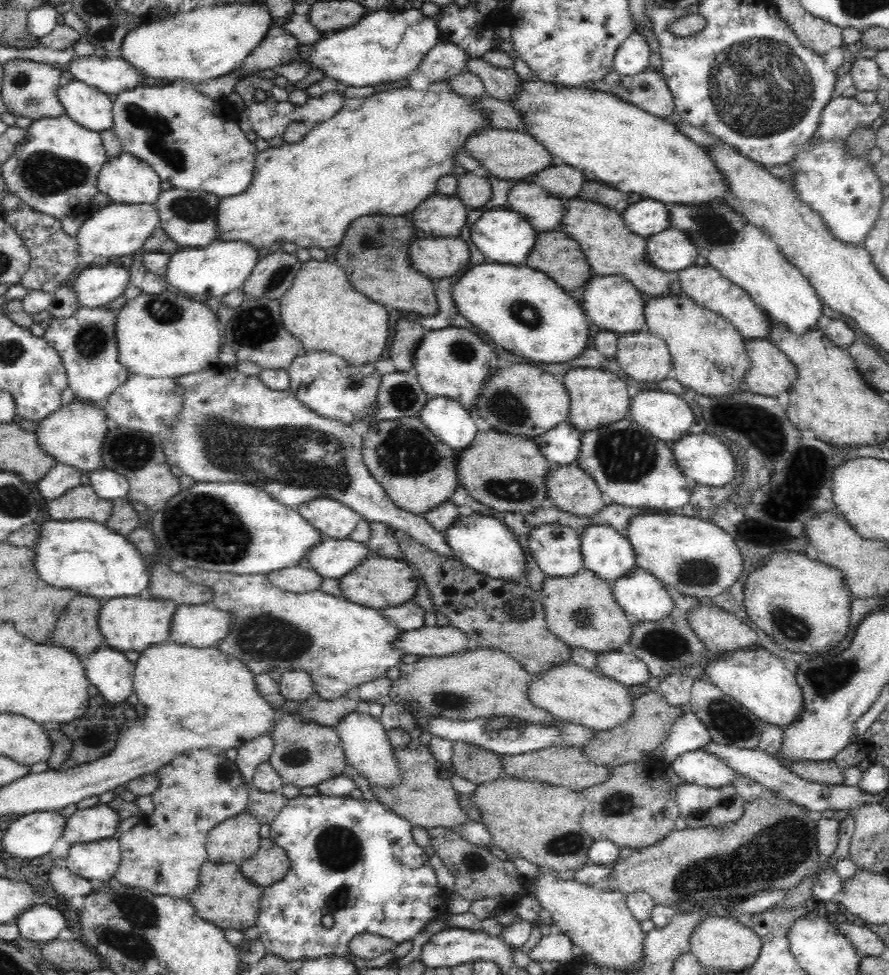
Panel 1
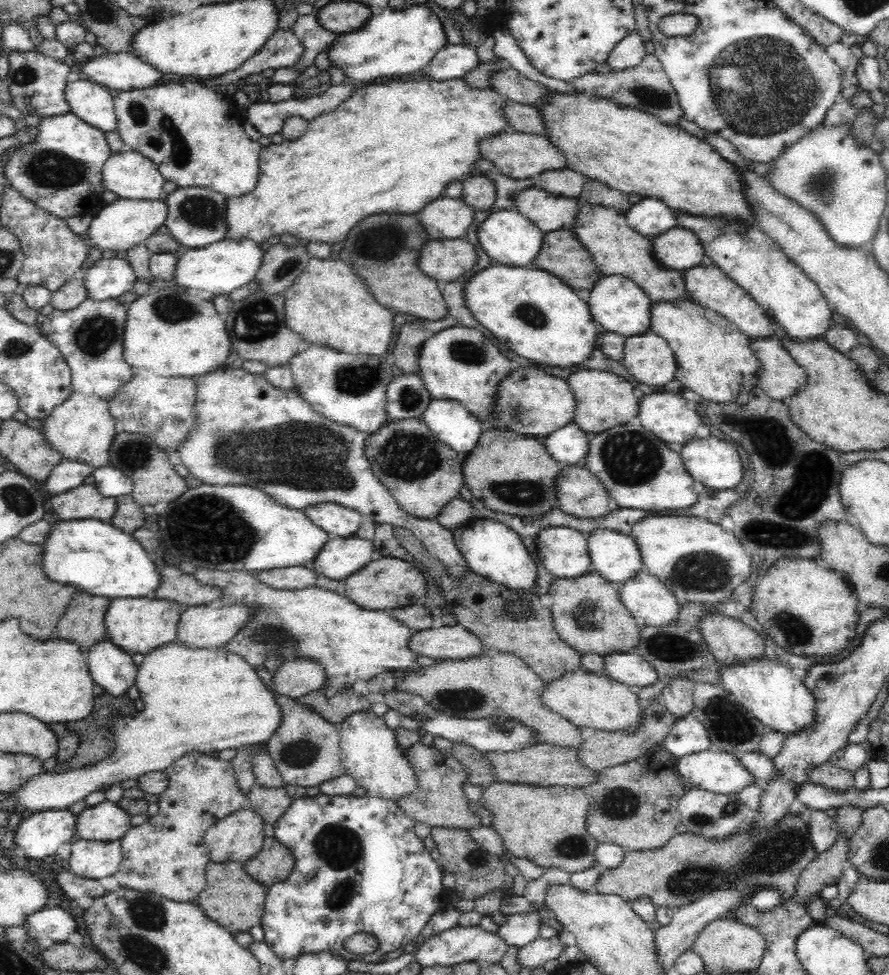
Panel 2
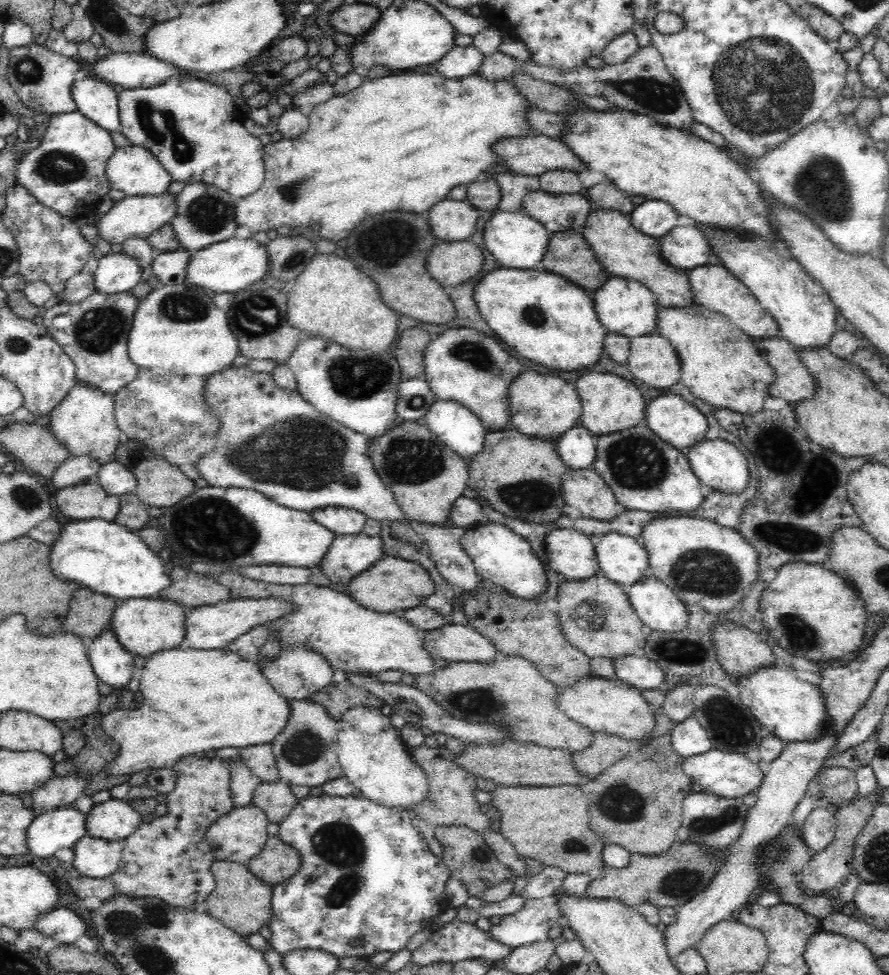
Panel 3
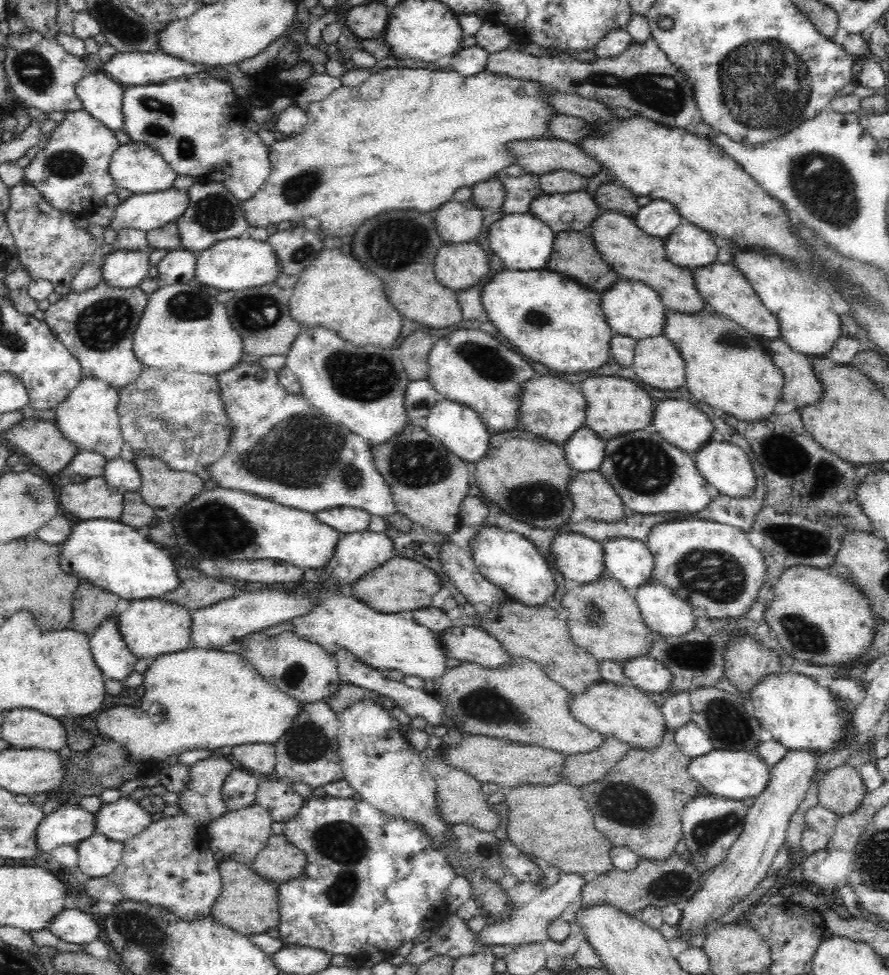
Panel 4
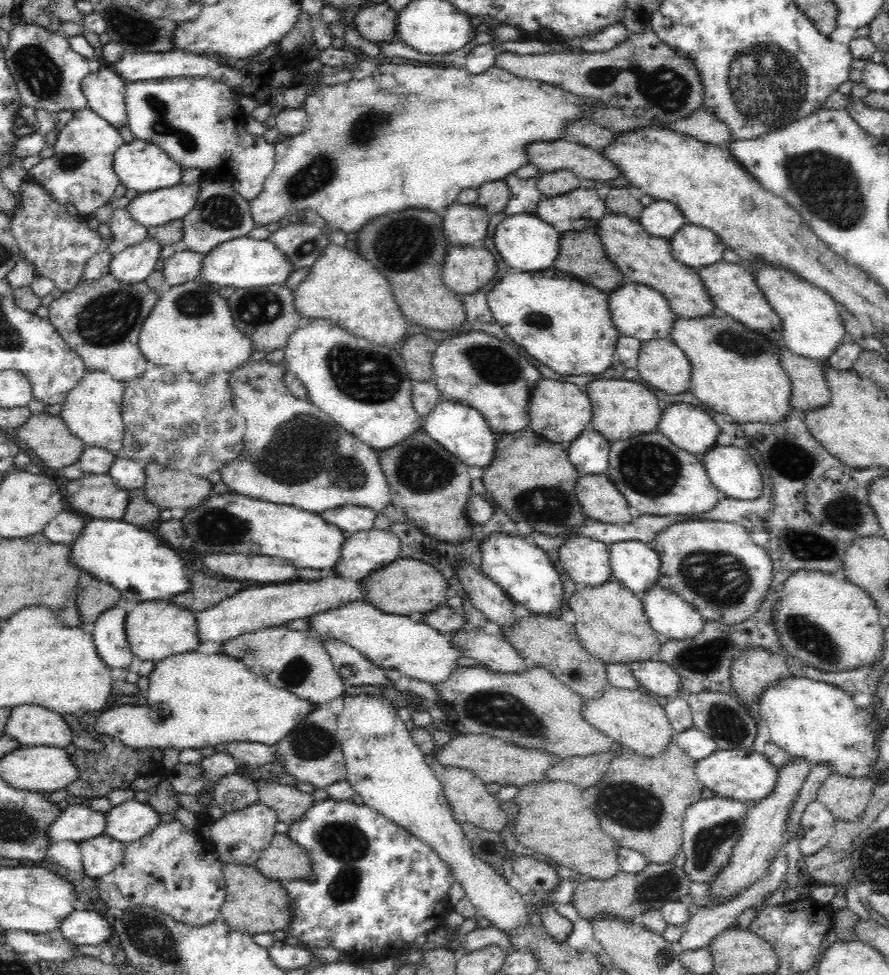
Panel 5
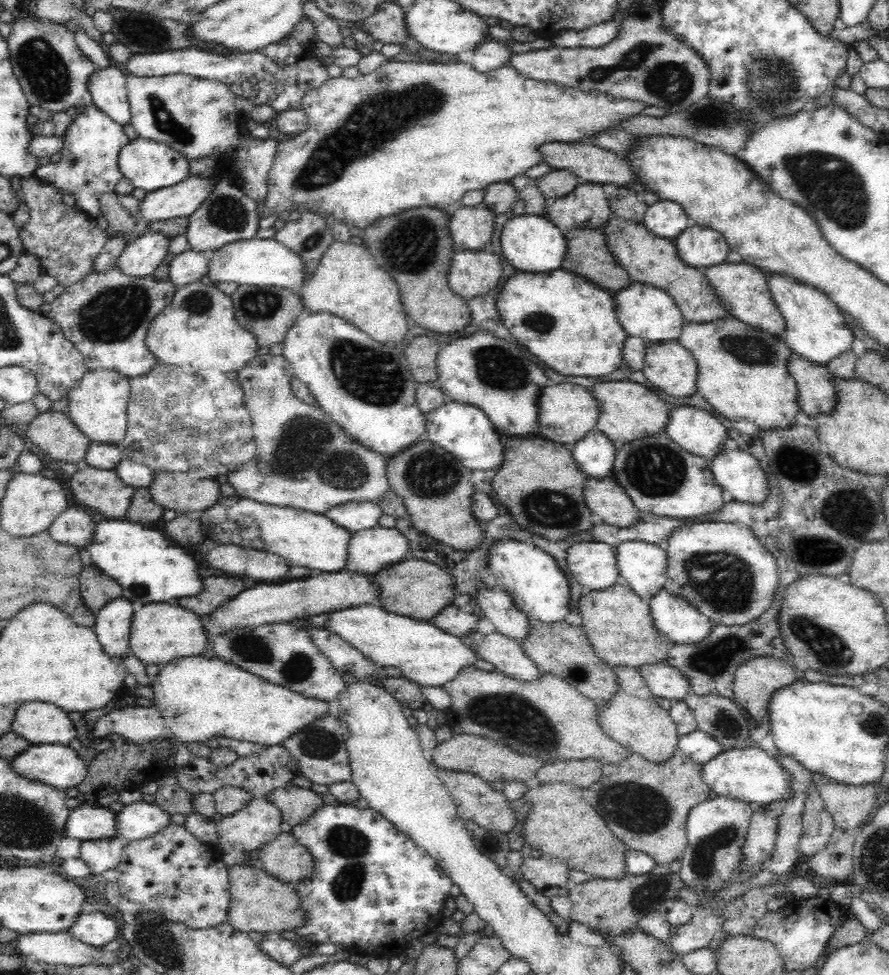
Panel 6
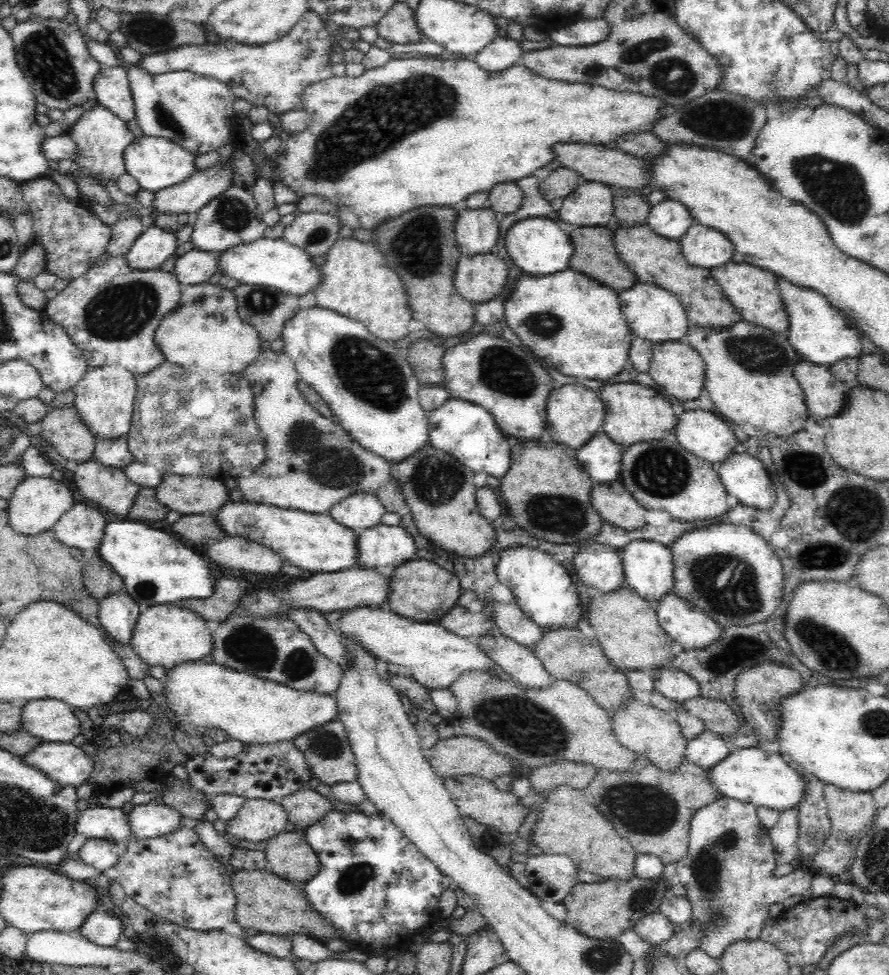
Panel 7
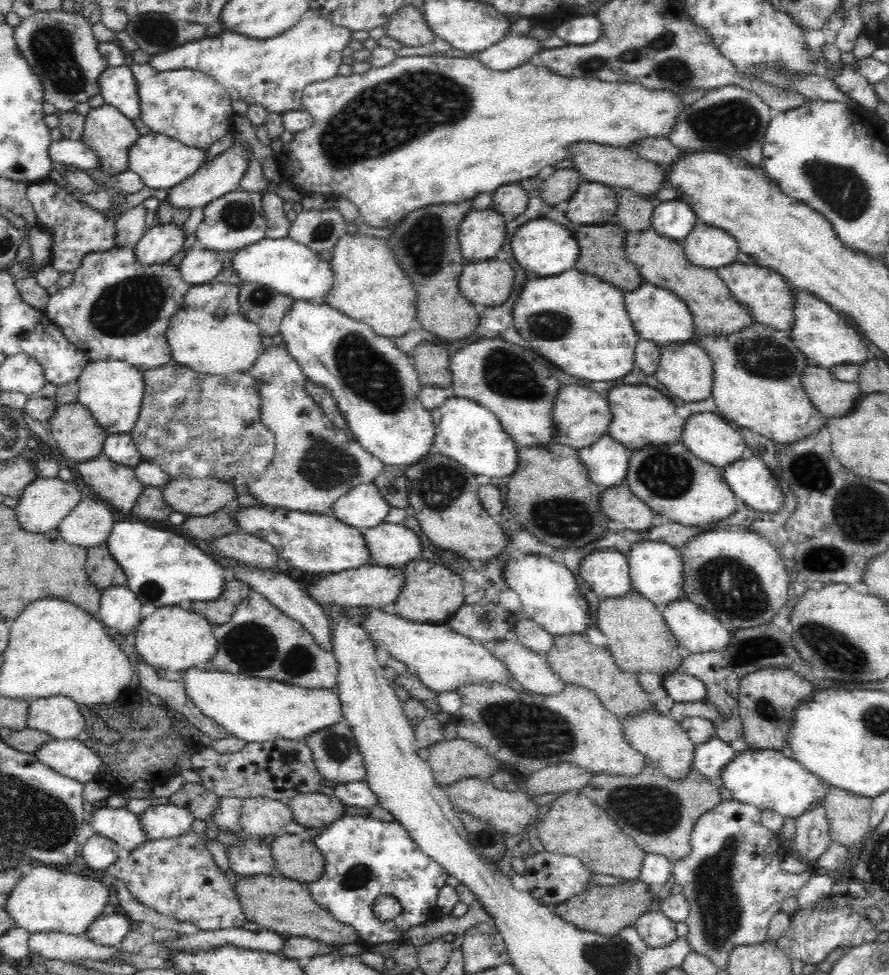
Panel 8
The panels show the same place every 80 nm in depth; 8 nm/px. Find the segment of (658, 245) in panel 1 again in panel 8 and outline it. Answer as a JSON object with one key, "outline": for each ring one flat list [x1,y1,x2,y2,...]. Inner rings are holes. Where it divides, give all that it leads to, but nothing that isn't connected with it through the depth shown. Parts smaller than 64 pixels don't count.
{"outline":[[700,219,681,243,687,259,694,266,706,269,732,264,739,252,739,244,731,233,714,228]]}

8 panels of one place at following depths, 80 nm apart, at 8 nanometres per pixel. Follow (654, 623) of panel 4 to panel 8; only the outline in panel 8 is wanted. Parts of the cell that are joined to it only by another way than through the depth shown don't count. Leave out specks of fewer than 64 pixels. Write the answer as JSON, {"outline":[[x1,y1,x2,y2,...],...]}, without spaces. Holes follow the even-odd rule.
{"outline":[[678,598,668,603,662,615,679,646,688,652,723,651,732,640,731,629,724,627,690,598]]}

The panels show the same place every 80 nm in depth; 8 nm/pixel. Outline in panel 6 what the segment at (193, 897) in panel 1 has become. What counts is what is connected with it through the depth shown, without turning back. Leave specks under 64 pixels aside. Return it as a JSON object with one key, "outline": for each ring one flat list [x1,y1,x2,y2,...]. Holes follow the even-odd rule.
{"outline":[[246,864,235,865,227,870,230,883,227,924,234,930,278,935,302,927,307,922,307,914,303,912,299,893,292,888,292,884,268,875,262,868,250,867]]}

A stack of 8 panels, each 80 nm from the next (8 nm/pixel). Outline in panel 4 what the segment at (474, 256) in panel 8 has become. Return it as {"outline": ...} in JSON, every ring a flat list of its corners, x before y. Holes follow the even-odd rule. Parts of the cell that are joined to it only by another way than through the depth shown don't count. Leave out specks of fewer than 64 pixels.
{"outline":[[448,200,431,214,444,244,460,244,475,241,482,228,484,211,471,201]]}

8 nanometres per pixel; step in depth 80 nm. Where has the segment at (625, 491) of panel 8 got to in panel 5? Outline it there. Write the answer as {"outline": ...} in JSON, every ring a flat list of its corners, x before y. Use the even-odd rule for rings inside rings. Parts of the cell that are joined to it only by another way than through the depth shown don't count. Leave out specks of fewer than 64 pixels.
{"outline":[[602,473,581,475,574,492,579,503,584,505,584,512,588,512,588,518,610,524,628,524,633,519,624,495]]}

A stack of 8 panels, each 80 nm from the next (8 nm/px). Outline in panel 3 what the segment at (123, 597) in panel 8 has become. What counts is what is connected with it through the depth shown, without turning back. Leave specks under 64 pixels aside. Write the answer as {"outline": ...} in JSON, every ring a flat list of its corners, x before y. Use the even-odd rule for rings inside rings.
{"outline":[[110,628,100,632,87,645,88,660,96,678,112,690,126,688,134,675,138,675,134,655,120,644]]}

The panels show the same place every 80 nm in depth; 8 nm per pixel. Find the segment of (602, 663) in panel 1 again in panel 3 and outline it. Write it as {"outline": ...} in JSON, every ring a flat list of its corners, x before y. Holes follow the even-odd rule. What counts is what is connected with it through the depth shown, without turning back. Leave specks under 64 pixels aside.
{"outline":[[643,654,620,656,610,661,614,667,614,676,637,690,658,688,664,682,664,671,660,669,659,664]]}

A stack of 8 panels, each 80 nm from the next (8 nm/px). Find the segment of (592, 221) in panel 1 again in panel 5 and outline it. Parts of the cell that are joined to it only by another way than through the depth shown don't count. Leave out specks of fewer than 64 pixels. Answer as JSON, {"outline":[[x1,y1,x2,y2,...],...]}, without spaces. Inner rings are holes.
{"outline":[[609,213,594,229,608,260,620,269,626,282,645,284,655,288,668,300,674,314,682,319,698,319,717,313,706,286,700,281,698,270,683,265,670,252,670,240,650,236,637,219]]}

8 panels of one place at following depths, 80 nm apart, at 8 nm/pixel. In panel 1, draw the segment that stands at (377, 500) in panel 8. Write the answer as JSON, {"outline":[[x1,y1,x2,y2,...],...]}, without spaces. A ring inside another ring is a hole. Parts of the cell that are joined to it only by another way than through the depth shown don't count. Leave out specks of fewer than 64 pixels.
{"outline":[[329,497,308,500,296,507,296,511,323,536,338,540,348,539,361,519,350,507]]}

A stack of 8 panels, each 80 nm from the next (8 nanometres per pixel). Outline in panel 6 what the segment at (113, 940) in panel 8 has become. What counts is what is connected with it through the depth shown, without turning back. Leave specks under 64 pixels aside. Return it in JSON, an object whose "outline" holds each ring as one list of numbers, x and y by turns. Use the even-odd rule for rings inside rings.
{"outline":[[85,910,80,912,80,916,66,930,66,933,88,946,104,946,116,939,119,928,116,928,114,922,108,916,104,916,102,912]]}

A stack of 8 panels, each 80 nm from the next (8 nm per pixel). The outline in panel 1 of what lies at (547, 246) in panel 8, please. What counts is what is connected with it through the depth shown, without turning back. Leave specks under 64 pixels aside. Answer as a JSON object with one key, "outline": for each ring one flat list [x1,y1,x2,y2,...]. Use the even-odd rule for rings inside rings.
{"outline":[[507,205,485,212,472,226,472,242,486,258,486,262,498,264,522,264,532,251,537,232,533,226]]}

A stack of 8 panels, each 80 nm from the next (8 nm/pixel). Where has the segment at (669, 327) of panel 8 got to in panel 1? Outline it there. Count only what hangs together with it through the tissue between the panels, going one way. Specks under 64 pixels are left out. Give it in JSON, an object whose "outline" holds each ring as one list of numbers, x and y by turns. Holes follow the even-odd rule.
{"outline":[[596,275,588,278,588,283,578,291,584,312,588,314,589,321,602,331,612,332,616,335,636,333,646,328,645,301,643,295,623,275]]}

